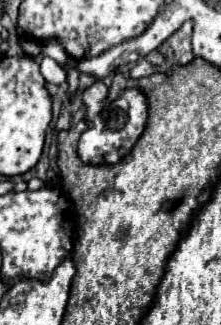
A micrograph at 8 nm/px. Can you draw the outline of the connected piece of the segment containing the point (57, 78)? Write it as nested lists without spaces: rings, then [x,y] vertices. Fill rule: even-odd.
[[[43,55],[39,65],[41,65],[41,75],[45,77],[47,83],[57,83],[57,85],[61,85],[61,83],[67,81],[67,69],[65,69],[65,65],[59,65],[55,59]]]

